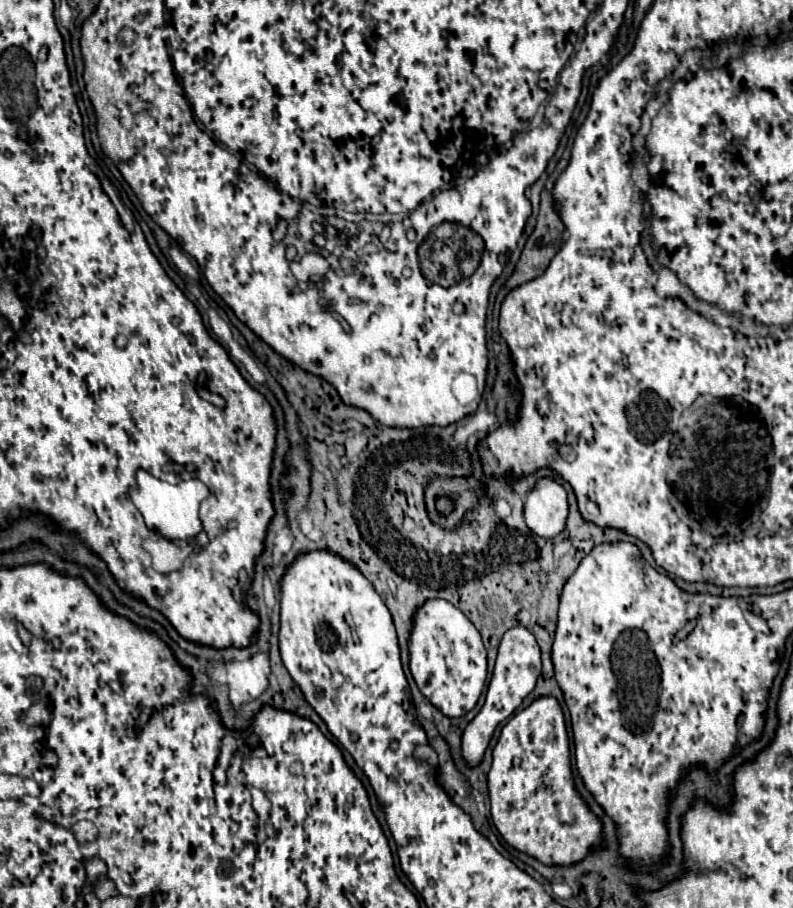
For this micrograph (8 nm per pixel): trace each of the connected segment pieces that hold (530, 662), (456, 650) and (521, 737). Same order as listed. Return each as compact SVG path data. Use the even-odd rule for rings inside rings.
M525 627L509 629L503 635L501 645L499 645L497 663L493 669L493 677L489 681L485 705L475 715L475 719L465 727L463 737L461 737L461 753L469 767L477 767L483 761L485 749L489 747L489 741L491 741L497 725L501 721L505 721L523 703L523 699L533 691L539 673L541 673L541 653L539 653L539 645L537 645L533 633L527 631Z
M427 599L413 615L409 669L419 691L447 717L463 717L481 697L487 681L487 655L475 625L449 601Z
M539 697L501 729L488 773L490 813L503 839L545 865L571 865L599 841L599 821L579 801L571 779L569 739L555 697Z

